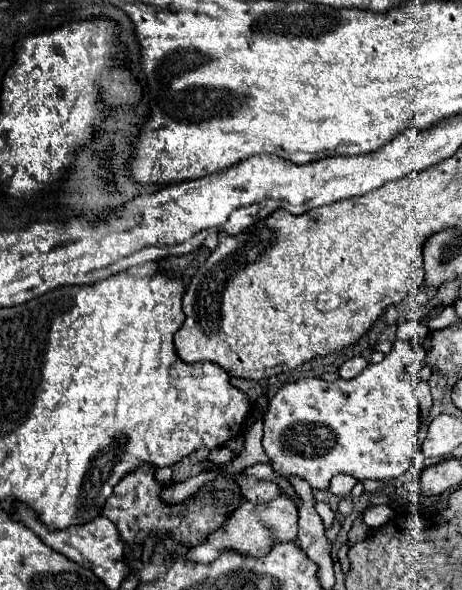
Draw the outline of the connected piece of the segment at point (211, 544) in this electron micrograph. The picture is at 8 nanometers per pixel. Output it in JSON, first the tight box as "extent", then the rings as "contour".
{"extent":[189,493,299,563],"contour":[[[279,493],[271,503],[255,503],[249,505],[249,501],[243,501],[233,515],[223,523],[223,527],[219,531],[213,531],[201,545],[193,547],[189,551],[189,559],[197,561],[197,563],[211,563],[221,551],[225,551],[227,547],[233,551],[239,551],[243,555],[251,555],[251,557],[259,557],[265,555],[273,541],[295,541],[297,537],[297,519],[299,519],[299,511],[295,507],[295,503],[291,501],[291,497],[287,493]]]}

